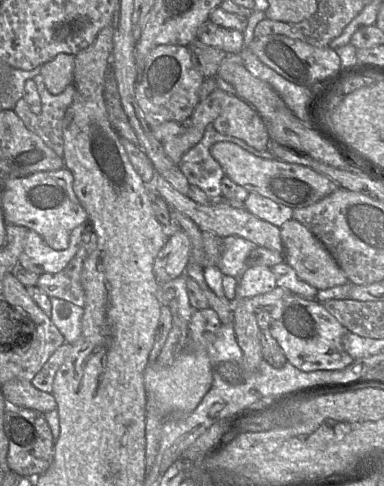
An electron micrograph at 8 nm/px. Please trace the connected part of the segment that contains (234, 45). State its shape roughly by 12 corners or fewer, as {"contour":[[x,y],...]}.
{"contour":[[209,19],[198,39],[206,45],[238,55],[243,32],[221,27]]}

